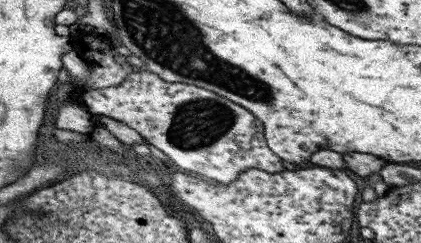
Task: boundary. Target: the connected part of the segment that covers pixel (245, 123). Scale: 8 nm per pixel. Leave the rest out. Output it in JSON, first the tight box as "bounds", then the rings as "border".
{"bounds":[80,69,284,184],"border":[[[138,69],[128,73],[116,87],[88,89],[80,98],[88,113],[121,121],[162,151],[176,167],[218,184],[233,183],[244,169],[284,171],[281,159],[268,149],[258,119],[244,107],[201,87],[168,83],[152,72]]]}

